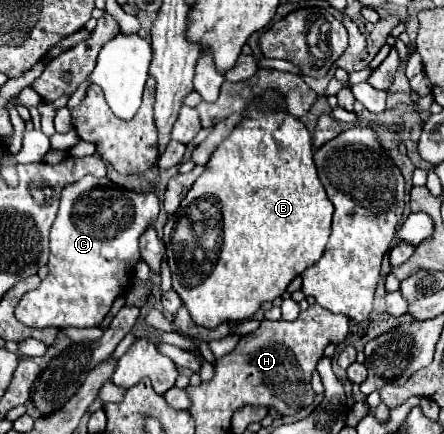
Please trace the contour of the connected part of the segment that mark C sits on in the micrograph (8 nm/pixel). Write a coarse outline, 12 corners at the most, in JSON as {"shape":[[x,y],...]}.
{"shape":[[108,177],[62,189],[48,277],[16,319],[98,327],[160,199]]}

